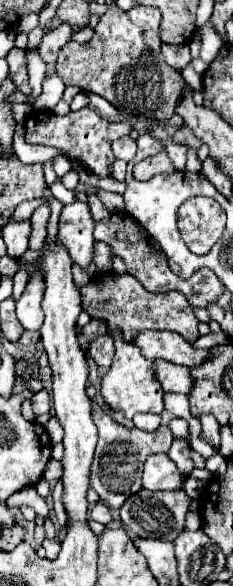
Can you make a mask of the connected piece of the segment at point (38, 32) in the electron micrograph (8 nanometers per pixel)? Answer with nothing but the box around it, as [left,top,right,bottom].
[26,26,48,50]

